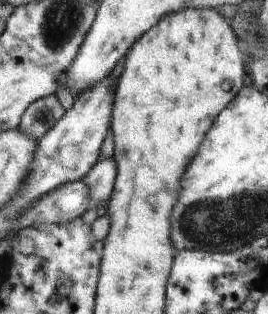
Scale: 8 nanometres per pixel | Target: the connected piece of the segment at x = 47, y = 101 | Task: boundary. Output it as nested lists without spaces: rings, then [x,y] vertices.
[[[53,95],[37,101],[26,112],[25,118],[22,120],[20,130],[26,132],[28,136],[32,136],[34,140],[40,140],[50,132],[64,116],[67,111],[64,104],[60,102],[58,96]]]

